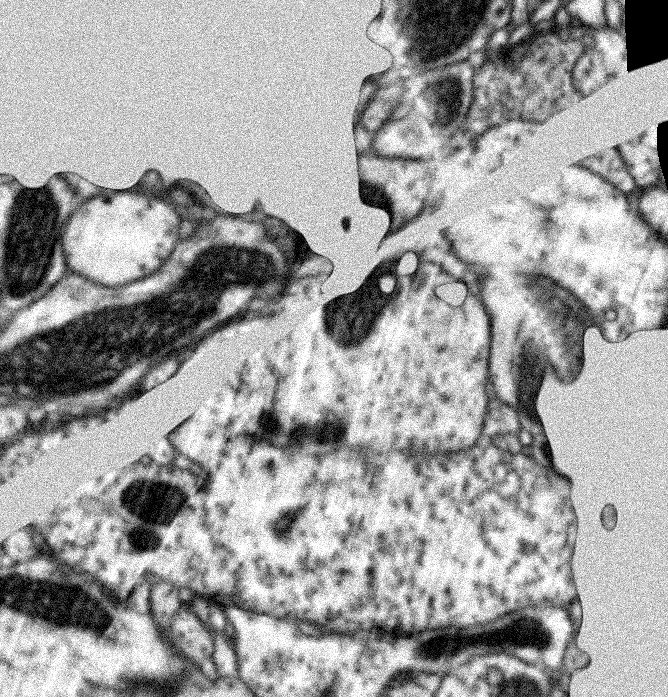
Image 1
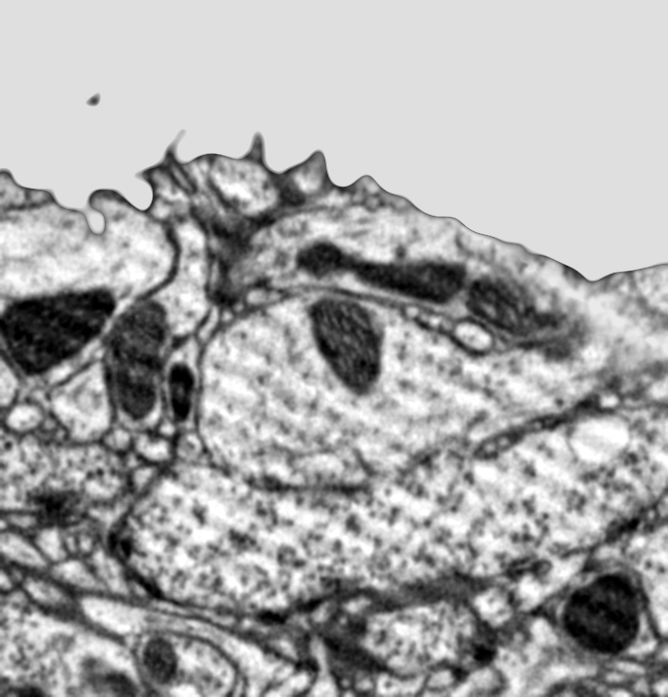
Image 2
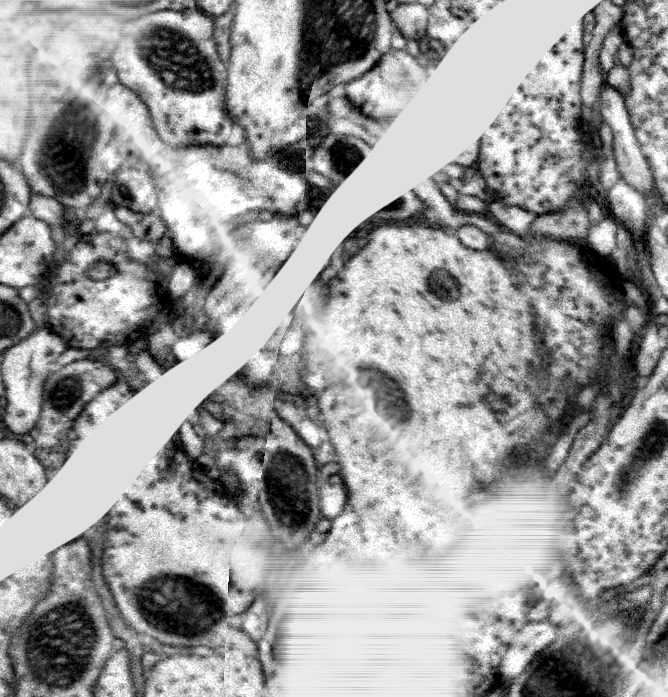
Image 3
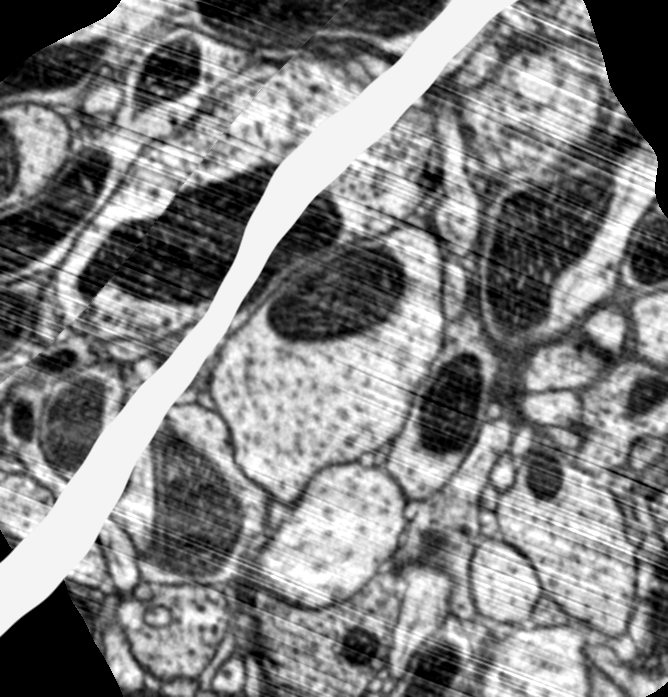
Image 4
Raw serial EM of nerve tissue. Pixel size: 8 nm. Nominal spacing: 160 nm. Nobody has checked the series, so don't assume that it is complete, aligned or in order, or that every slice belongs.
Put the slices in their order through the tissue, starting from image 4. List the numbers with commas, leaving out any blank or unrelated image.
4, 1, 2, 3

